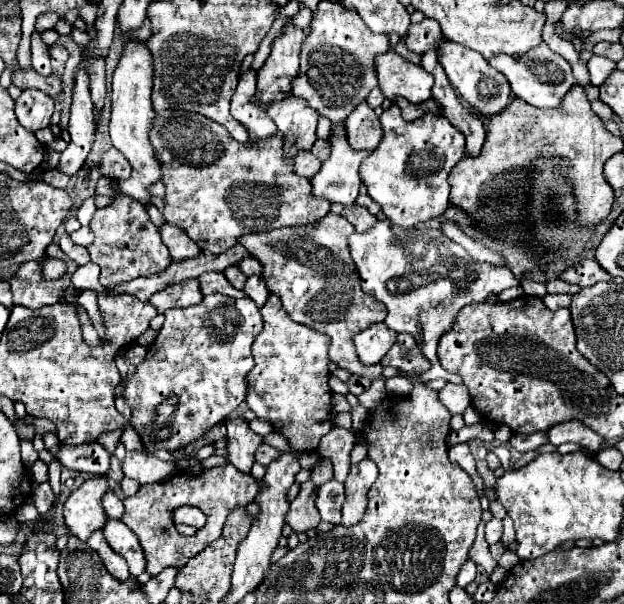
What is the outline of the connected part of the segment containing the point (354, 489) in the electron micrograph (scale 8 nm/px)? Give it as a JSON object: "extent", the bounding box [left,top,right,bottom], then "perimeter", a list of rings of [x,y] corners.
{"extent":[341,458,377,526],"perimeter":[[[365,458],[357,466],[351,466],[351,472],[345,480],[345,502],[341,526],[353,526],[361,522],[367,508],[367,490],[377,480],[377,466]]]}

